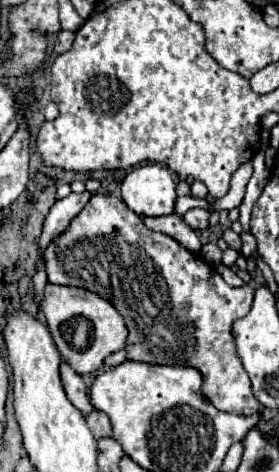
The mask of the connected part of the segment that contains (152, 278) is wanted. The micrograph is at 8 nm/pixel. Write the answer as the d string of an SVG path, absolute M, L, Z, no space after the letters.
M91 194L85 208L73 220L73 226L45 252L45 270L51 284L85 288L109 300L127 326L127 360L165 364L165 366L191 366L201 372L201 394L221 412L251 416L259 410L259 402L251 392L249 376L237 356L231 326L237 318L249 314L253 304L253 286L229 286L221 274L209 266L199 254L195 256L167 234L149 230L139 214L133 214L125 202L111 194Z

